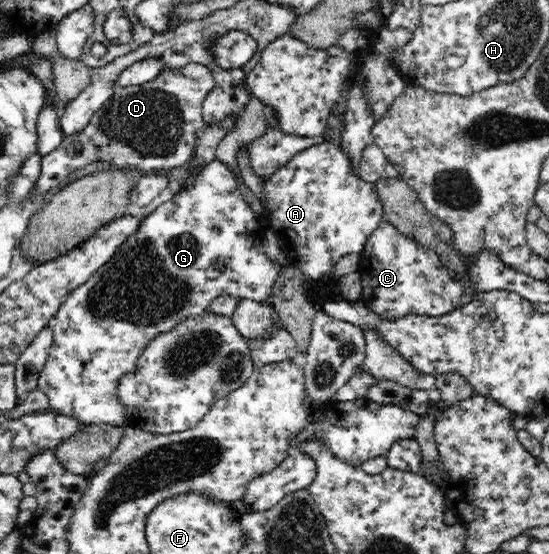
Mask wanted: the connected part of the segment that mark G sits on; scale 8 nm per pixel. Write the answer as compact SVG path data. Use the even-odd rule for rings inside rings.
M217 159L203 167L196 175L189 176L183 188L177 192L173 192L171 200L161 204L153 212L145 216L145 219L141 222L139 231L127 238L127 241L119 248L118 254L103 267L99 268L95 274L91 274L85 284L73 290L58 308L56 315L50 320L49 325L53 329L54 336L53 342L49 358L47 358L45 367L39 373L38 378L38 389L48 396L50 408L65 416L75 417L75 419L79 420L79 423L127 426L126 408L118 399L118 382L125 373L135 370L137 360L143 354L143 349L147 346L148 342L151 342L159 333L171 330L184 318L198 317L205 314L207 306L219 296L228 295L260 303L263 299L272 296L280 268L263 253L263 240L265 240L266 231L260 228L260 220L256 220L256 218L251 207L243 201L243 197L239 193L237 179L235 179L232 170Z

